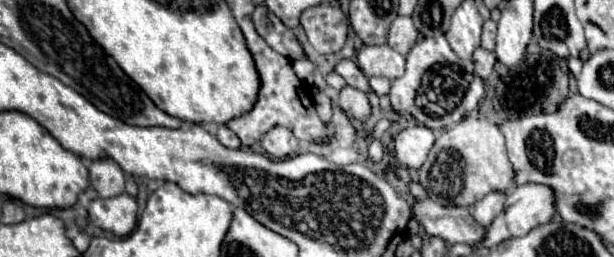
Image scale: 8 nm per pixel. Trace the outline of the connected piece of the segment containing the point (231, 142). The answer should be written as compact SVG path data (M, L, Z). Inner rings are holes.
M219 126L219 130L217 130L217 140L219 140L223 146L227 146L227 148L239 148L239 146L241 146L239 138L235 136L235 132L231 132L231 130L225 128L225 126Z

